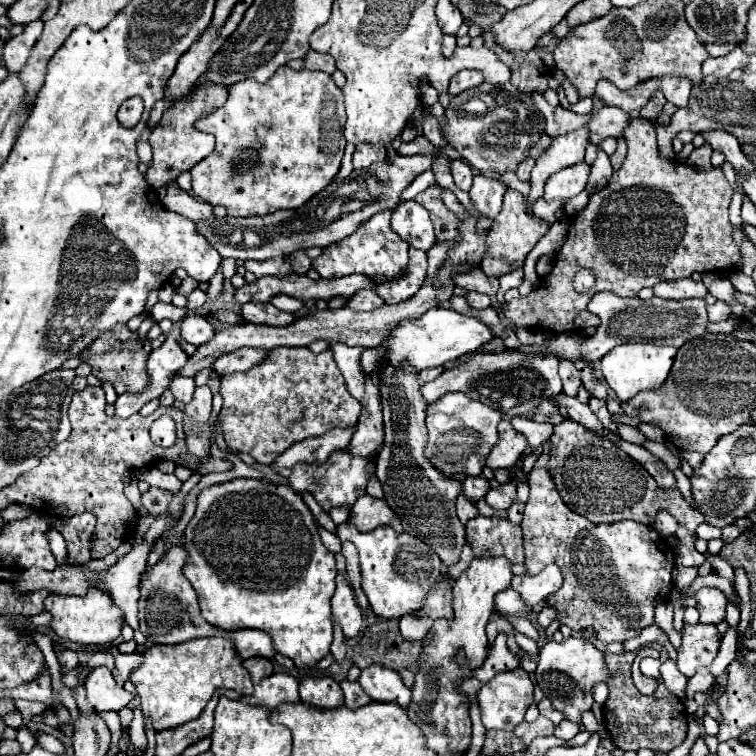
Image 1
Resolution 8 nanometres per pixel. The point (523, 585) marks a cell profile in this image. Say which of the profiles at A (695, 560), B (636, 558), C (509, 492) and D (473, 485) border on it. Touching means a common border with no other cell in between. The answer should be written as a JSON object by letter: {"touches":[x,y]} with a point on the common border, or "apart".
{"A":"apart","B":{"touches":[559,571]},"C":"apart","D":"apart"}

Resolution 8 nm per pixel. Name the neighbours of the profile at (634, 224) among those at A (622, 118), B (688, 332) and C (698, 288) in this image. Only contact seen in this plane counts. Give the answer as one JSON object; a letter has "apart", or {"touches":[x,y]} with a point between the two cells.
{"A":{"touches":[625,127]},"B":{"touches":[613,292]},"C":{"touches":[671,280]}}

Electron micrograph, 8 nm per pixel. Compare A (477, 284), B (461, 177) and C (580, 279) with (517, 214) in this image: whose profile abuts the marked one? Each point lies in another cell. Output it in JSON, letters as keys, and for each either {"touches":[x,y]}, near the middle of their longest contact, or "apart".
{"A":{"touches":[486,273]},"B":"apart","C":"apart"}

